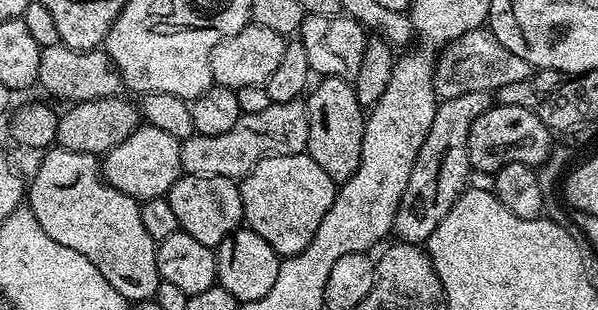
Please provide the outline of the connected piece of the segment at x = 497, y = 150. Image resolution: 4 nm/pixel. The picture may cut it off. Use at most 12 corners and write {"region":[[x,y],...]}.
{"region":[[496,103],[473,122],[472,169],[545,163],[550,128],[521,106]]}

